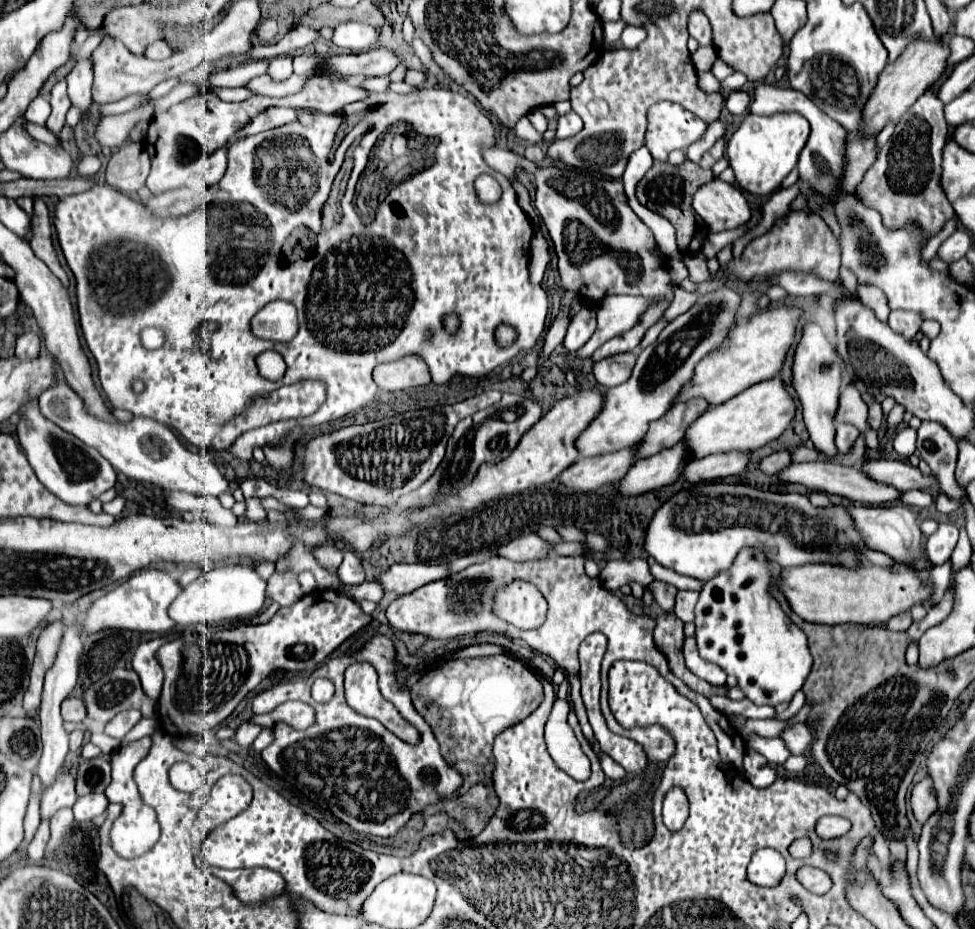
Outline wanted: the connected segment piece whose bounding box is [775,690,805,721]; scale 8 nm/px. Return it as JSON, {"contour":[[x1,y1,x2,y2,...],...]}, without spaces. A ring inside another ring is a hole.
{"contour":[[799,690,789,703,788,708,781,714,777,715,775,718,781,719,782,721,788,721,789,719,792,719,798,713,804,703,805,694,802,690]]}

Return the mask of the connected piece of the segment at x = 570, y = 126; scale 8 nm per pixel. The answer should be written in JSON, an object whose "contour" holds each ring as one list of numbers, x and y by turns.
{"contour":[[575,111,559,117,559,125,557,125,557,139,569,139,573,135,577,135,583,129,583,121,577,117]]}

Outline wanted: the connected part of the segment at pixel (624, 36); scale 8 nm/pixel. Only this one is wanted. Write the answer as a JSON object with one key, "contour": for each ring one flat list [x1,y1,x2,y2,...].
{"contour":[[627,25,625,31,621,33,621,45,625,49,635,49,643,39,645,39,645,29,643,27,633,27,633,25]]}

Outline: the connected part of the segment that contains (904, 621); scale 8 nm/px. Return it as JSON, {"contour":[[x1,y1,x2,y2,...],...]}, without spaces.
{"contour":[[903,613,903,615,897,615,897,617,889,619,885,629,889,629,889,631,905,631,909,627,909,623,911,623,911,615]]}

